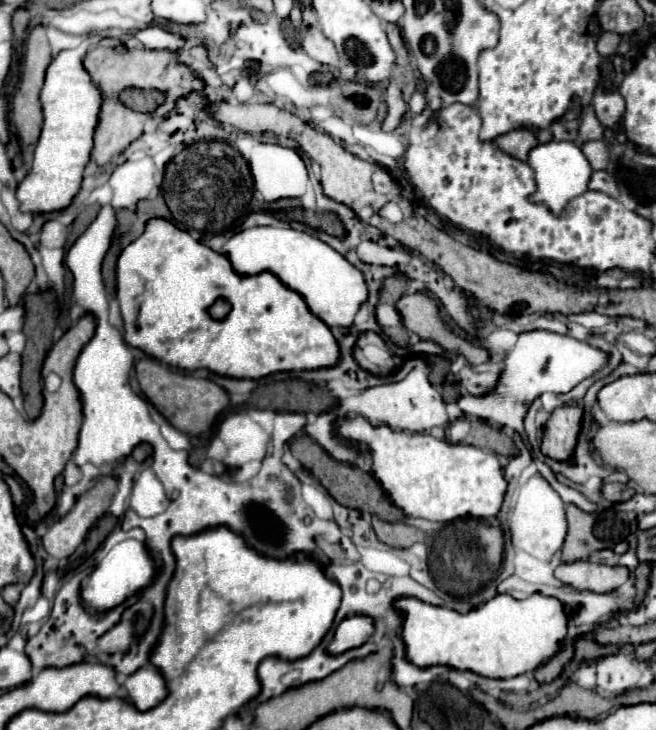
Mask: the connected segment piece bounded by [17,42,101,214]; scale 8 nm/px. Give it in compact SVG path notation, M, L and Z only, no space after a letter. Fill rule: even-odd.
M83 42L73 50L63 50L47 68L45 86L40 92L45 122L35 146L33 168L17 188L17 200L21 200L23 212L37 214L67 208L79 192L83 170L93 150L93 132L101 110L101 90L91 82L89 72L83 68L87 48L89 42Z

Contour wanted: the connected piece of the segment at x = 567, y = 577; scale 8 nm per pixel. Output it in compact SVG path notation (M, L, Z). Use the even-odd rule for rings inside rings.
M579 560L579 562L557 566L555 576L563 584L573 586L577 590L613 592L629 578L629 568L595 564L595 562L589 562L589 560Z

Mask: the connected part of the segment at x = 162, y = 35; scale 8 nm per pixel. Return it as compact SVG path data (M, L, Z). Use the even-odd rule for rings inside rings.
M159 26L143 28L135 34L135 38L149 50L171 50L171 52L175 52L175 50L181 50L185 44L185 40L181 36L165 32Z

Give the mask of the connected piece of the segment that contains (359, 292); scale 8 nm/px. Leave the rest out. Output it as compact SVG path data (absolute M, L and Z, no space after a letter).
M267 212L250 213L223 246L223 254L237 274L275 274L287 288L301 294L309 310L327 326L351 326L359 306L367 300L367 284L361 270L319 238L293 228L281 228L281 221Z

